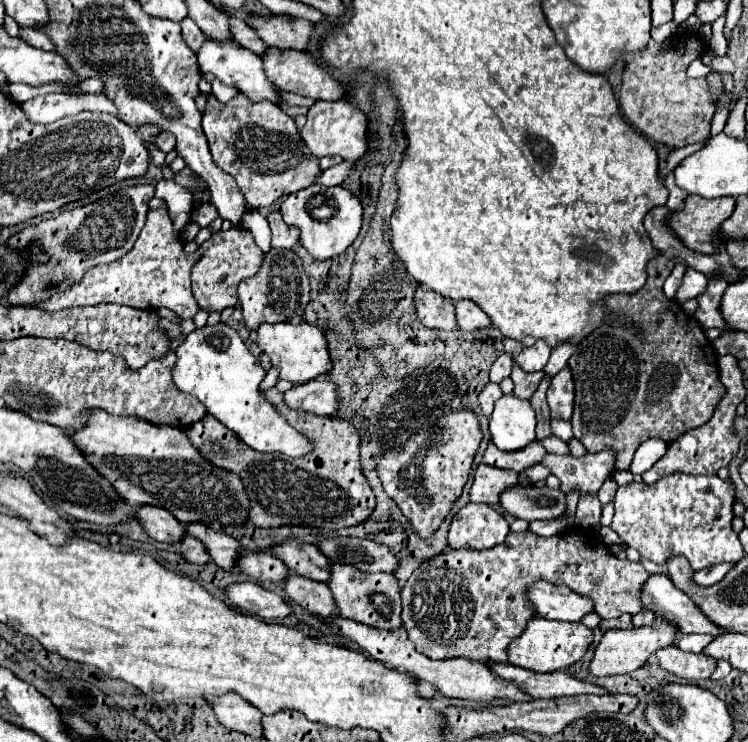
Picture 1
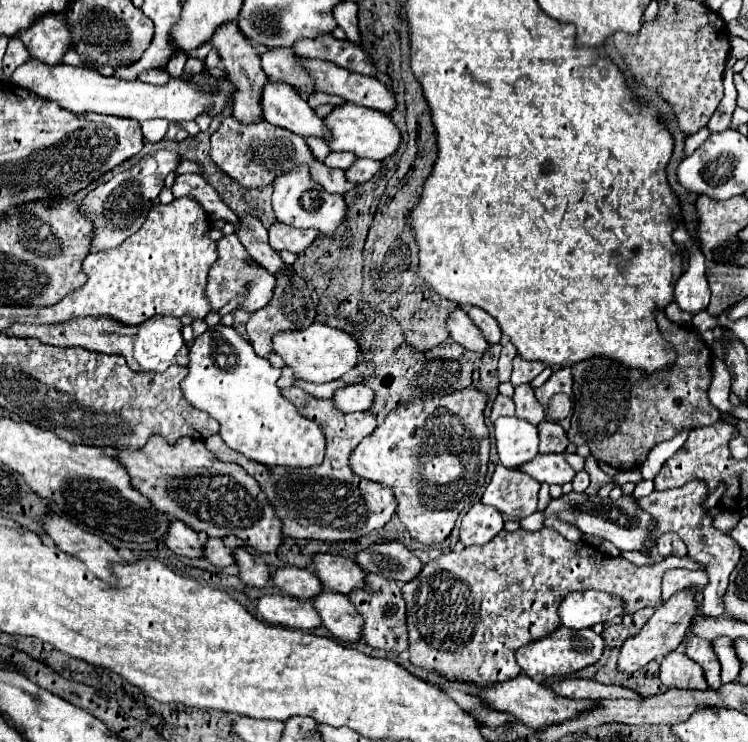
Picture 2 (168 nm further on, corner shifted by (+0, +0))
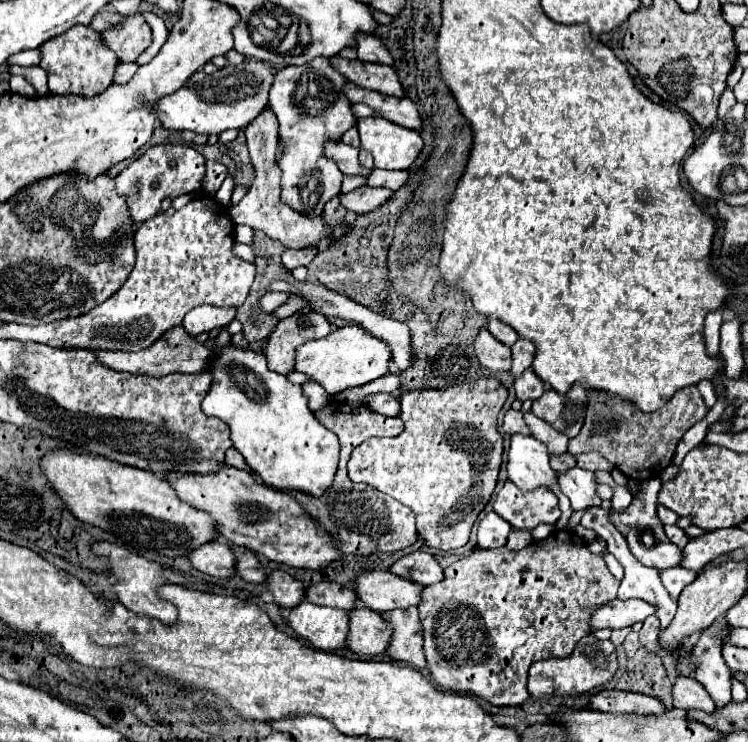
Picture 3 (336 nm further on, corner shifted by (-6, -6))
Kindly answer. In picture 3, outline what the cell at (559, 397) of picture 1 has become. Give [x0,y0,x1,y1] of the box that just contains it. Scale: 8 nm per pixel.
[532,386,588,438]

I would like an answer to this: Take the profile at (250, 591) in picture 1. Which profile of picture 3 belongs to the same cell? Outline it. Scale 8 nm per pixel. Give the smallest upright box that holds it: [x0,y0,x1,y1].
[288,602,348,652]

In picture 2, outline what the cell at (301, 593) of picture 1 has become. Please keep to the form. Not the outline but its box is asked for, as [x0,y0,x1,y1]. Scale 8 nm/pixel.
[312,590,364,642]

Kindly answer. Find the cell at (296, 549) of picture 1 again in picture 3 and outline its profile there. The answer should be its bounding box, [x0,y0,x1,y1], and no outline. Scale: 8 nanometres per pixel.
[356,570,422,612]

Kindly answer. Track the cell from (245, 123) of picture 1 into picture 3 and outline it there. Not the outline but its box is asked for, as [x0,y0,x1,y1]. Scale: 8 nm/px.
[342,186,394,214]

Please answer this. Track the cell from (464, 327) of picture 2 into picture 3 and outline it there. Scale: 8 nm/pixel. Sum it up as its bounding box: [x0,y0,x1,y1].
[474,330,512,372]

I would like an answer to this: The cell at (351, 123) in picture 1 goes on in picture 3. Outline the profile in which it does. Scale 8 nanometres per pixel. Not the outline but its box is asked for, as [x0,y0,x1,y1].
[358,116,424,170]

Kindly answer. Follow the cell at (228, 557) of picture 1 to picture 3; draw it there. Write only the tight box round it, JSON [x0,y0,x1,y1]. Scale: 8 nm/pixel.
[268,570,306,608]

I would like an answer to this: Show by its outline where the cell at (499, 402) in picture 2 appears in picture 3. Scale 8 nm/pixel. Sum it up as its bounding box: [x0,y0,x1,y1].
[502,410,530,436]

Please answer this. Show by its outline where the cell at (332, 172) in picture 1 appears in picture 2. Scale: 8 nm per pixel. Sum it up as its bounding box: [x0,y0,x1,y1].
[344,158,380,184]

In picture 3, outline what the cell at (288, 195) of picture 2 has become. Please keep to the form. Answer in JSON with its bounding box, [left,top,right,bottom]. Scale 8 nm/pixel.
[270,58,358,216]

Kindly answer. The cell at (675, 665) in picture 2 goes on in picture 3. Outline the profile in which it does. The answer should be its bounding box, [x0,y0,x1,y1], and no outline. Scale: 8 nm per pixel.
[672,676,716,714]

